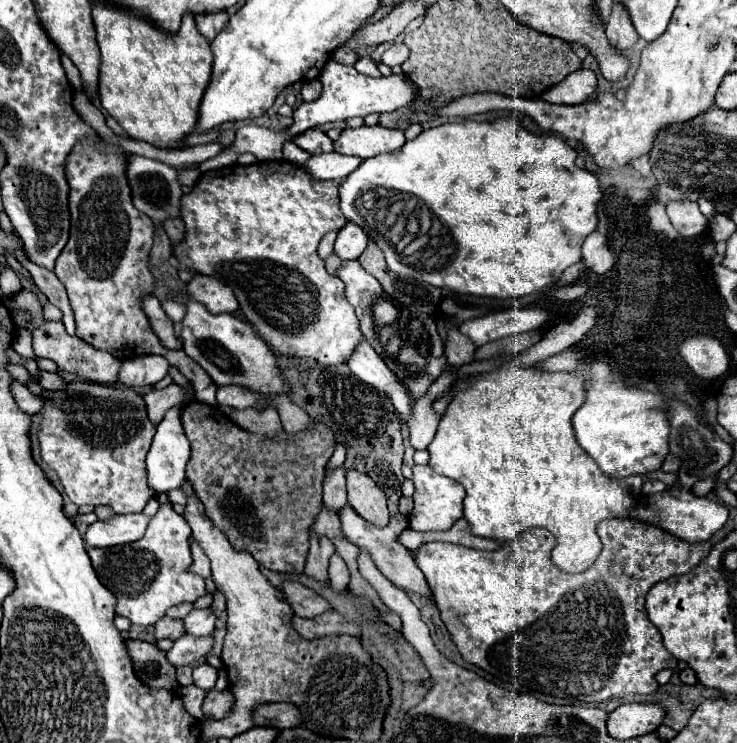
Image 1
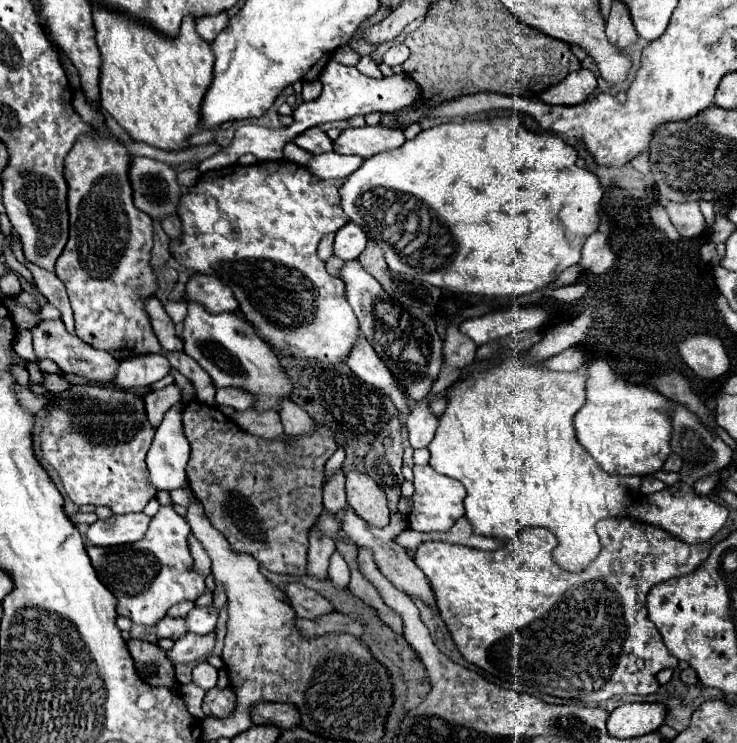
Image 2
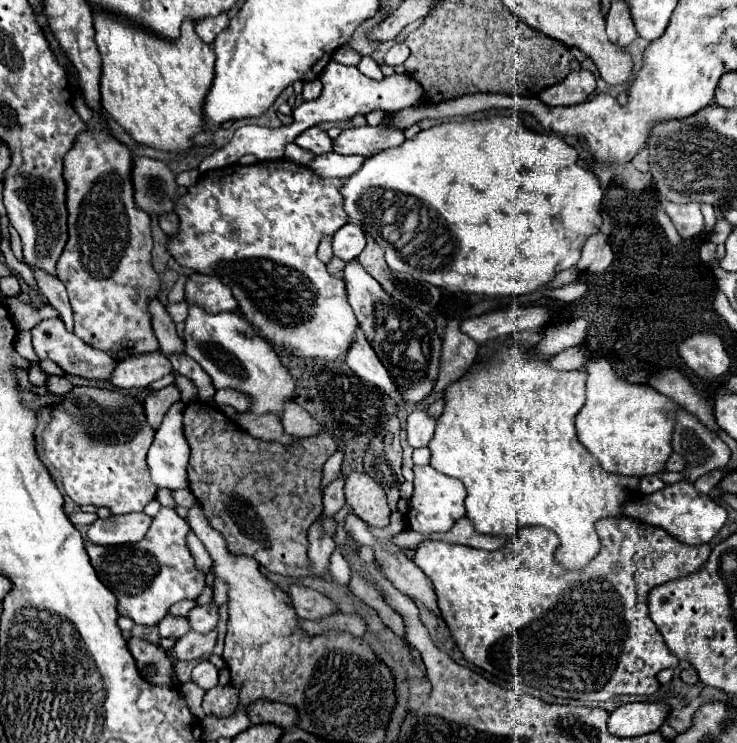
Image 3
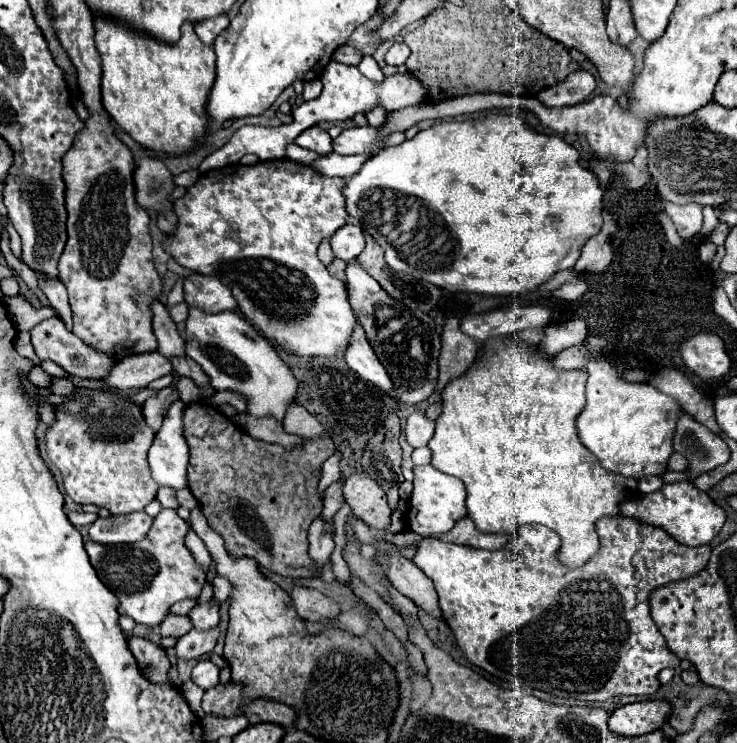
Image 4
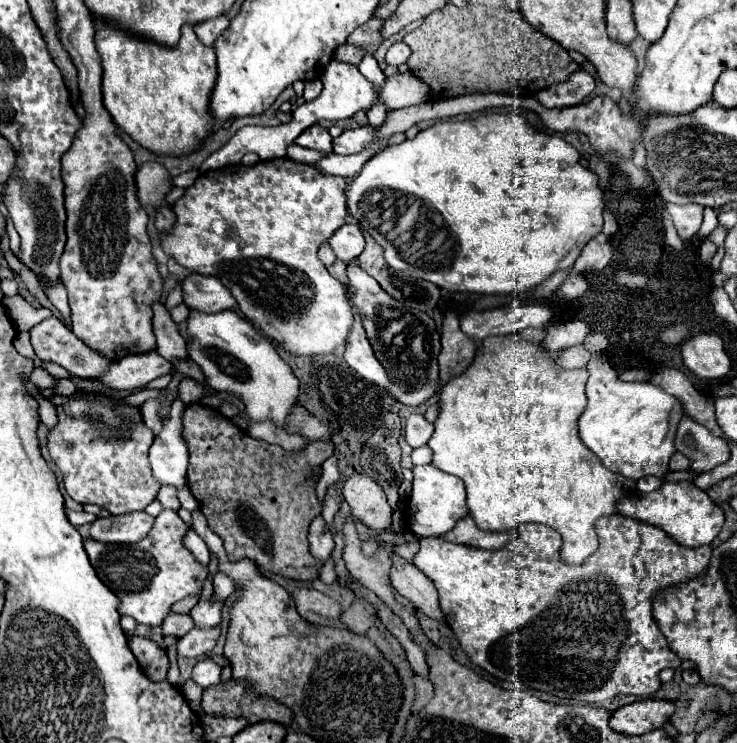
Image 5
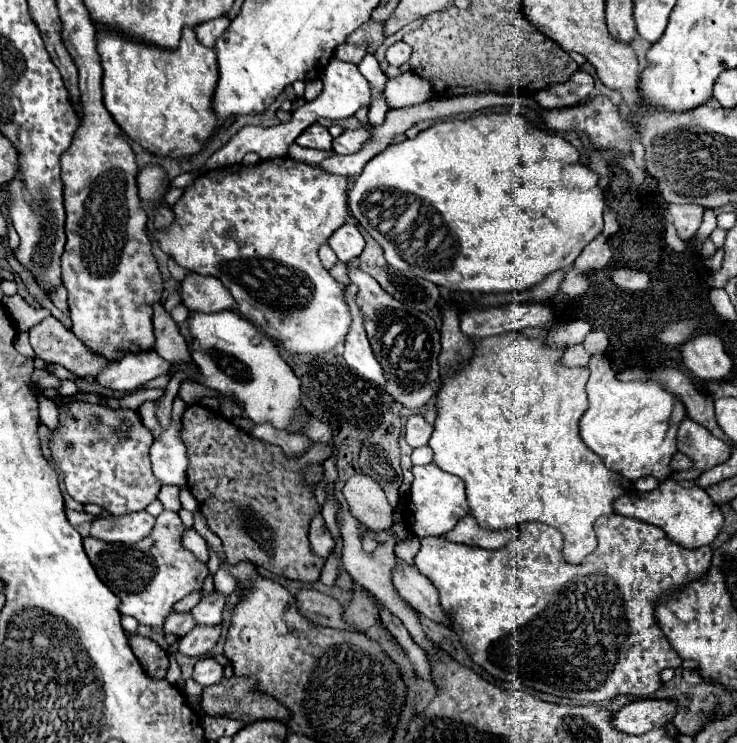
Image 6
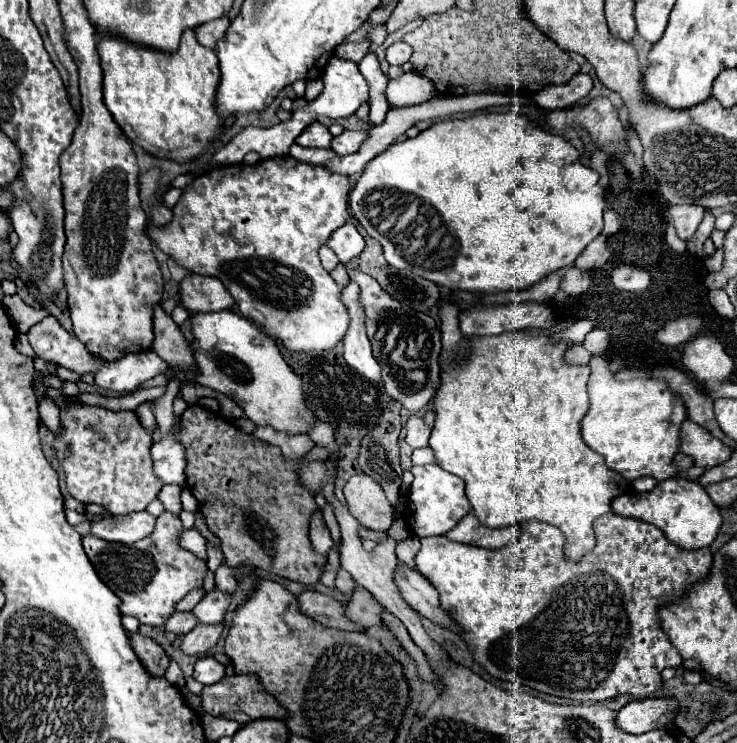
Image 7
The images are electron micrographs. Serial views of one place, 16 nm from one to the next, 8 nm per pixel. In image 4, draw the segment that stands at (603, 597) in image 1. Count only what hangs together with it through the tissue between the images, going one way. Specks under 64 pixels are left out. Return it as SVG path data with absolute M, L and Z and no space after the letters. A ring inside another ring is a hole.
M626 516L600 518L596 522L596 532L600 536L598 554L584 568L576 568L576 570L562 568L562 564L556 560L556 548L560 546L560 538L556 536L556 532L552 532L550 528L544 528L544 526L524 526L524 528L520 528L518 536L514 536L508 544L504 544L504 548L494 550L494 552L478 550L478 548L470 548L470 546L460 546L460 544L450 544L450 542L442 542L442 540L434 540L434 538L426 538L426 540L420 542L418 552L416 552L416 556L412 560L434 582L434 588L438 592L438 604L440 604L440 610L442 610L442 618L450 626L450 630L452 630L456 642L458 642L460 650L464 652L464 656L472 664L476 664L482 670L490 672L492 676L502 678L502 680L510 680L510 682L520 682L524 686L544 690L544 692L554 694L558 698L574 698L574 700L582 700L582 702L604 702L604 700L608 700L612 696L620 696L620 694L650 696L660 688L658 672L664 670L664 668L676 668L680 664L680 660L672 652L668 652L668 646L664 644L664 636L660 634L660 630L652 622L650 608L648 608L648 596L650 596L652 588L656 588L656 586L664 586L664 584L668 584L672 580L682 580L682 578L688 578L692 574L700 572L700 568L704 568L704 564L708 562L708 556L710 556L712 548L708 544L704 544L704 546L678 544L662 528L656 528L656 526L644 524L644 522L634 520L634 518L626 518Z

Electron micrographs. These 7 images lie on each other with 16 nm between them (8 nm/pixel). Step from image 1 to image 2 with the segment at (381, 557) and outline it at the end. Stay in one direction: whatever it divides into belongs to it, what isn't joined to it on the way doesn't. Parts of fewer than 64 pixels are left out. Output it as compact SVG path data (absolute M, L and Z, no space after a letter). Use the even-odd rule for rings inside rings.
M350 506L344 508L344 516L342 516L342 530L344 530L344 534L348 536L348 540L350 540L352 544L356 544L358 548L368 548L368 550L372 552L372 558L374 558L378 570L380 570L396 588L404 590L406 594L424 596L424 600L428 600L428 604L434 606L436 600L434 600L432 588L430 588L430 584L428 584L424 572L416 566L416 562L414 562L414 558L408 554L408 550L406 550L404 546L396 544L396 540L394 540L406 526L408 526L408 524L406 524L406 516L402 516L402 514L396 514L394 520L392 520L388 526L384 526L384 528L376 528L376 526L368 524L366 520L360 520L360 516L358 516Z

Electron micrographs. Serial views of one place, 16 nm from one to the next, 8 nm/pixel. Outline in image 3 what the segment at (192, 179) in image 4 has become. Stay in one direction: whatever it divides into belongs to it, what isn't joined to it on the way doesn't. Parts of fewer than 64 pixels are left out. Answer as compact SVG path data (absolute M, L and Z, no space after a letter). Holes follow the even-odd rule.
M191 169L191 170L187 170L187 171L179 173L176 176L176 182L179 186L184 186L189 188L193 186L194 184L196 184L199 178L200 178L199 170Z

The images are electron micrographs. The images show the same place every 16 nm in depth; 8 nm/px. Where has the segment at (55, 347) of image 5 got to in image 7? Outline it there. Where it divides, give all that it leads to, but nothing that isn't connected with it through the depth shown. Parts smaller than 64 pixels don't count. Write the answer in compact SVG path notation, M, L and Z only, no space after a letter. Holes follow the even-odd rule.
M48 316L42 322L34 324L28 330L28 340L36 356L48 362L56 362L76 372L78 376L94 376L106 364L104 358L90 354L86 346L74 334L70 334L54 316Z

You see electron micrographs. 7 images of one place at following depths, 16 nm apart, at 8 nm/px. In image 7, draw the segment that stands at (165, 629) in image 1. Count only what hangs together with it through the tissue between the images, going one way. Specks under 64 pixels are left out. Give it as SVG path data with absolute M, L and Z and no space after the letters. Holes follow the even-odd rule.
M174 612L166 620L166 632L172 634L188 634L196 626L196 618L192 612Z

